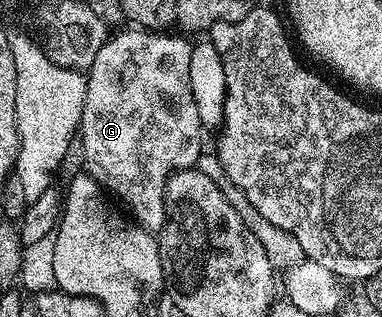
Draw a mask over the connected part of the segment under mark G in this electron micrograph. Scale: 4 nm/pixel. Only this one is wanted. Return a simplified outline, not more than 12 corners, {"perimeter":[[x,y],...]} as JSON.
{"perimeter":[[112,32],[85,73],[86,172],[162,230],[205,127],[192,42]]}

